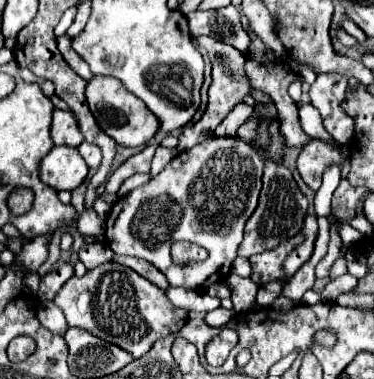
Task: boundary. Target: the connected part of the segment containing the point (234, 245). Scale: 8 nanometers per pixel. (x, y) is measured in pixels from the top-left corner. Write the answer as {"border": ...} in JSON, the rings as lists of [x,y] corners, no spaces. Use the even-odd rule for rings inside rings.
{"border":[[[269,119],[269,135],[271,135],[271,143],[263,151],[255,149],[253,145],[247,145],[245,141],[239,141],[237,137],[215,137],[215,139],[209,139],[209,141],[195,145],[189,151],[179,153],[147,185],[133,189],[129,195],[119,198],[113,204],[109,215],[107,215],[107,221],[105,221],[107,245],[117,255],[133,255],[133,257],[147,259],[167,277],[171,287],[205,291],[209,285],[223,281],[223,275],[221,275],[223,267],[225,267],[225,279],[227,279],[229,271],[231,271],[231,263],[237,257],[237,249],[243,241],[243,227],[257,207],[263,165],[265,165],[265,161],[279,161],[281,163],[285,157],[285,139],[279,131],[277,119]],[[179,239],[203,245],[209,251],[209,259],[205,259],[203,263],[189,261],[189,263],[185,263],[185,269],[181,265],[173,263],[169,253],[171,253],[173,241],[179,241]]]}

